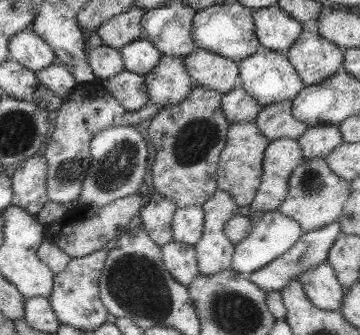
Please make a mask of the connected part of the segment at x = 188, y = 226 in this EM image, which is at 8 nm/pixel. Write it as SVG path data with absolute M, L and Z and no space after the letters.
M200 206L177 208L171 221L173 241L194 245L203 230L203 210Z

